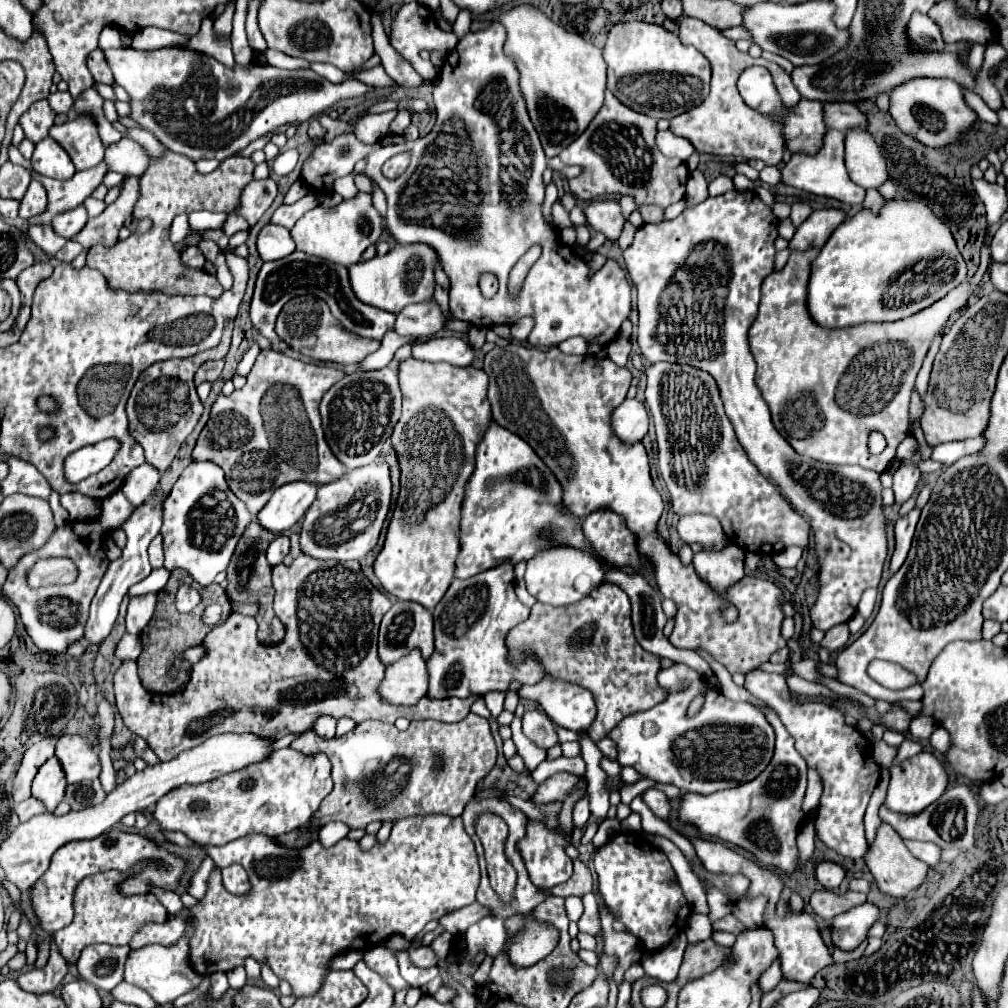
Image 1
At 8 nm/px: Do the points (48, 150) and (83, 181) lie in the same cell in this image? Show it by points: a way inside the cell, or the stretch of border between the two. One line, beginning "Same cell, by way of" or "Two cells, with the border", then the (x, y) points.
Two cells, with the border (32, 172), (46, 178), (61, 181), (71, 179), (76, 172)

